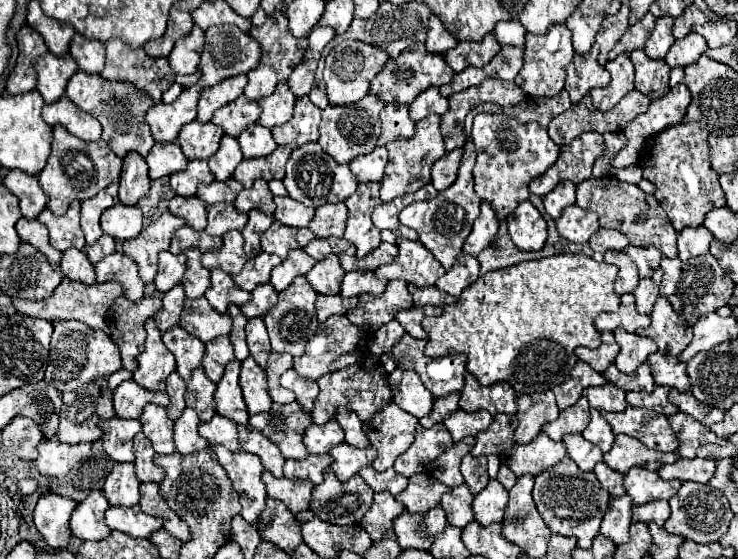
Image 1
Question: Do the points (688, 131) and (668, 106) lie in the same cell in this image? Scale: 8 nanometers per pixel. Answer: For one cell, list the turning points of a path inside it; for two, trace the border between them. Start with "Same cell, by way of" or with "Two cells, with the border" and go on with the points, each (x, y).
Two cells, with the border (637, 165), (646, 140), (651, 135), (662, 133), (668, 128), (681, 124), (683, 121)

